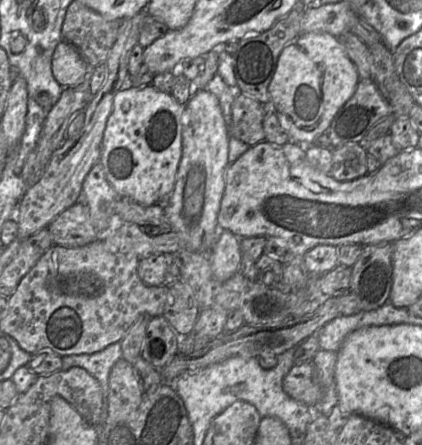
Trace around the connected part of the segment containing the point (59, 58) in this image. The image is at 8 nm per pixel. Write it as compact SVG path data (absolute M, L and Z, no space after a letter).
M61 41L52 56L52 73L64 88L89 80L90 68L74 46Z

